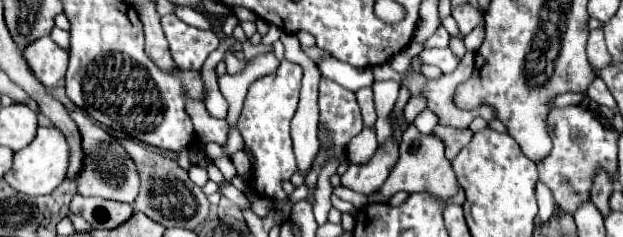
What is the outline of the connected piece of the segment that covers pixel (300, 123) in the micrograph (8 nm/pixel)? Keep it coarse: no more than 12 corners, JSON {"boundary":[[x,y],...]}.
{"boundary":[[282,33],[286,59],[304,69],[300,103],[292,119],[298,169],[318,153],[316,63],[292,33]]}

